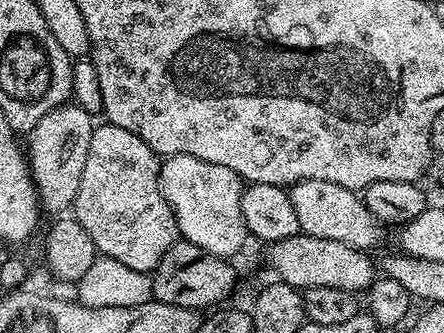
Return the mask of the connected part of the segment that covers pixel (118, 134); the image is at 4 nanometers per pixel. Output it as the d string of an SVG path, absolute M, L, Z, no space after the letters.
M109 123L97 126L88 146L88 163L80 175L80 191L72 206L73 216L92 235L94 246L103 257L116 259L132 271L153 274L160 259L179 240L174 212L158 184L160 157L132 131Z

